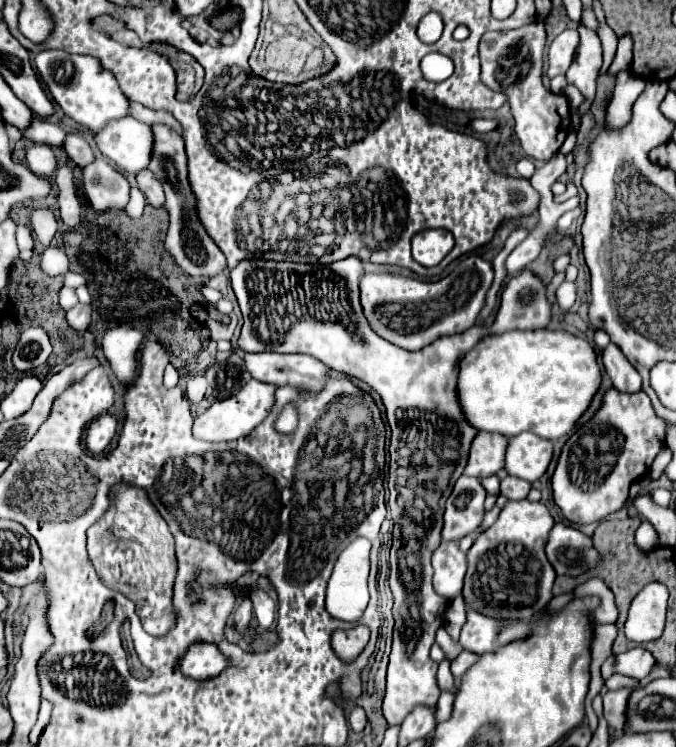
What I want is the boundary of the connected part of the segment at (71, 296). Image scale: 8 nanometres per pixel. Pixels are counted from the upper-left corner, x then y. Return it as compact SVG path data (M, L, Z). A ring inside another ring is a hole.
M62 287L62 291L60 291L60 305L68 311L68 309L72 309L76 303L78 303L78 297L76 297L74 289Z

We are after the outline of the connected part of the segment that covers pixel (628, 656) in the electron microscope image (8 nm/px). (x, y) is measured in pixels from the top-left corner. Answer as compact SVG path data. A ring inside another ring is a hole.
M630 649L626 653L620 655L610 655L604 663L602 663L602 679L606 681L610 675L620 673L620 675L628 675L634 679L644 679L650 669L654 667L656 659L648 649Z

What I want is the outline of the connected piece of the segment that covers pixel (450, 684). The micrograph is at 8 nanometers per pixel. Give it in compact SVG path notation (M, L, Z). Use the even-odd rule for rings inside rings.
M444 659L440 663L440 669L438 669L438 683L440 683L440 689L454 689L454 677L450 673L450 661Z

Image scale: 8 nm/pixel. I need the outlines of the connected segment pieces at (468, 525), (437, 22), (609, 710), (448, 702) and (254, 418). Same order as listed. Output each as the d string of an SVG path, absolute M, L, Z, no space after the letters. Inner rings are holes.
M462 475L456 481L452 495L446 501L444 529L442 529L444 541L458 541L470 533L476 533L484 517L486 495L488 493L478 477Z
M428 13L418 25L418 37L424 43L434 43L440 35L442 35L442 19L438 19L438 15L434 13Z
M618 689L618 691L608 691L604 695L604 719L608 725L616 731L622 731L622 721L624 721L624 711L626 711L626 697L630 695L628 689Z
M442 691L438 703L436 703L436 721L446 721L452 713L452 703L454 703L456 691Z
M250 379L236 395L222 399L222 401L216 401L204 413L196 415L194 427L192 427L194 437L200 441L208 441L208 443L220 443L220 441L234 441L238 437L250 435L252 429L256 425L260 425L272 413L276 389L278 389L278 385L270 385L270 383Z

